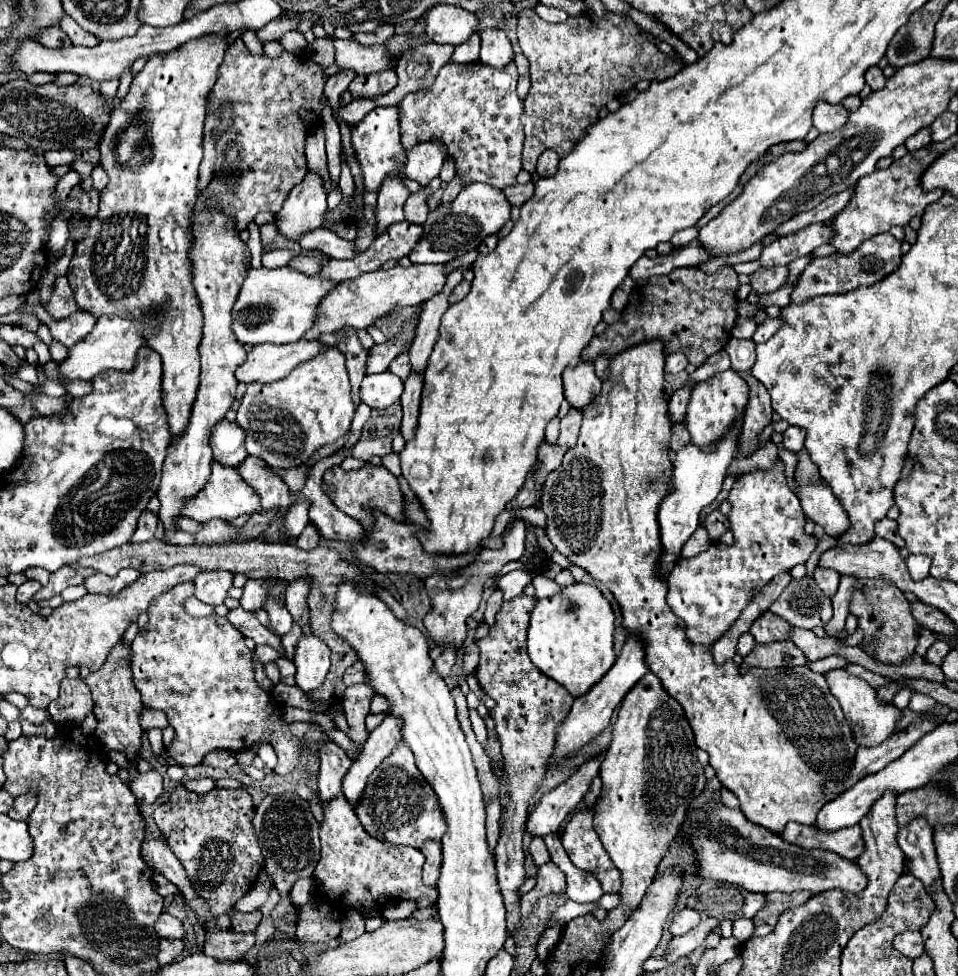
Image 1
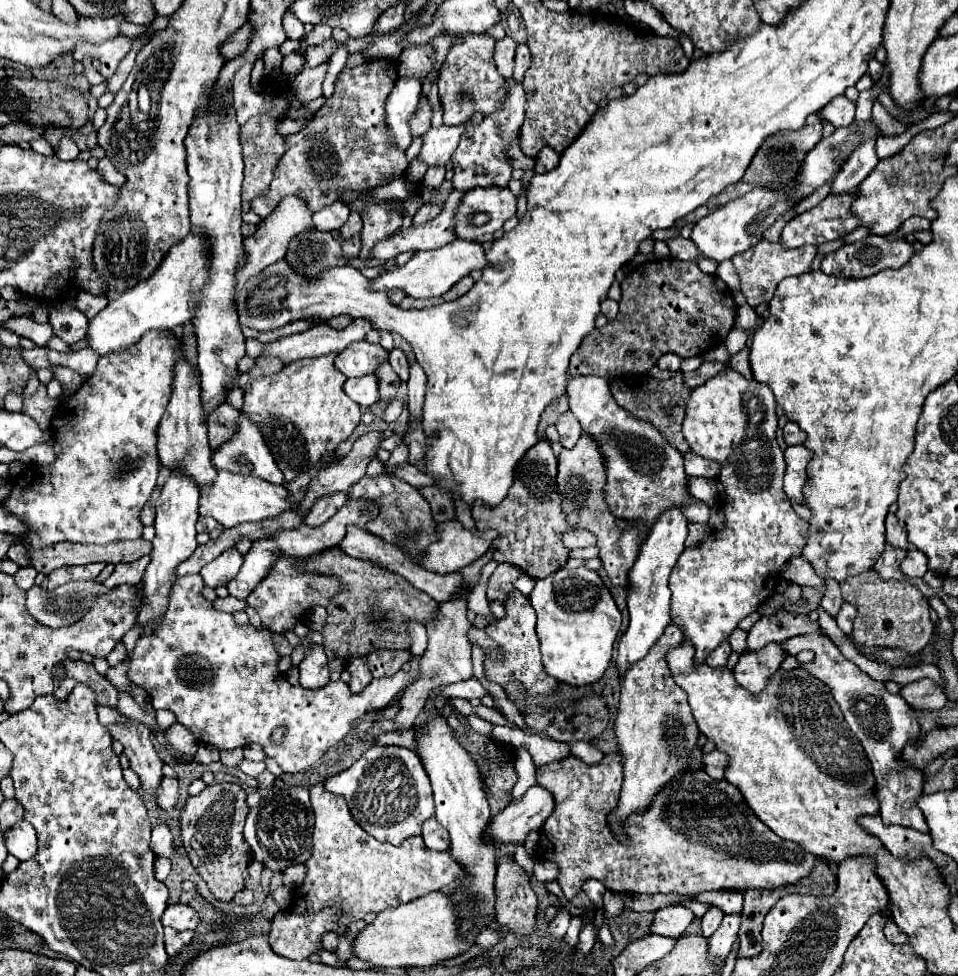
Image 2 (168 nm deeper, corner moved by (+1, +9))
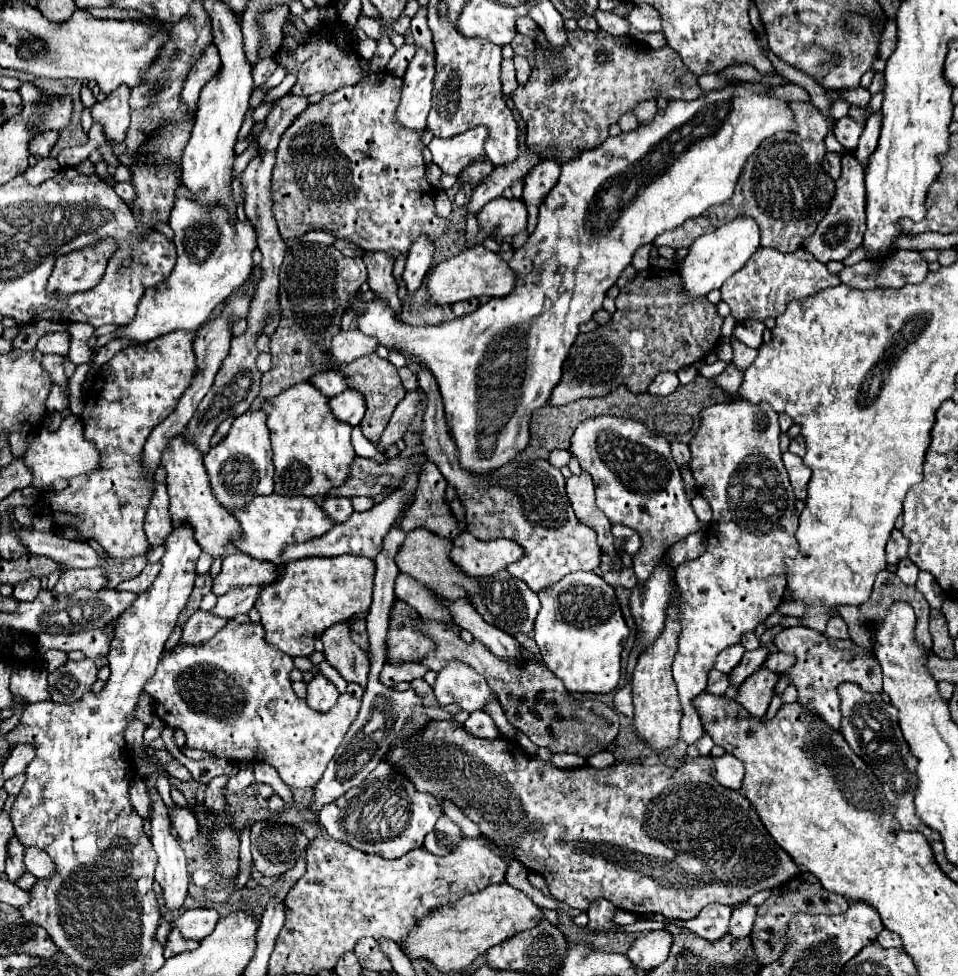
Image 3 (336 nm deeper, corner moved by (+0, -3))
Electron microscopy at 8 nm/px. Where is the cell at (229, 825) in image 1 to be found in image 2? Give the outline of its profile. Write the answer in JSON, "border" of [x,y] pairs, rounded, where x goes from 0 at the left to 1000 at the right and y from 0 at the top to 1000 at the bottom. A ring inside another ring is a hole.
{"border":[[[222,803],[208,816],[197,818],[189,832],[191,867],[222,918],[235,924],[243,922],[245,914],[256,910],[258,885],[262,881],[262,869],[254,859],[254,844],[260,832],[256,818],[258,814],[249,803]]]}

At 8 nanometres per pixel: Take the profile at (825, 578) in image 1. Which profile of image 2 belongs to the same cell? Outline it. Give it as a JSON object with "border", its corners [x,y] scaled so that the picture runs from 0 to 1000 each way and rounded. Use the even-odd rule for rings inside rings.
{"border":[[[861,594],[863,596],[863,602],[861,602],[861,609],[859,609],[859,615],[857,615],[857,621],[863,625],[863,629],[867,629],[870,633],[874,631],[880,615],[878,615],[878,602],[872,594]]]}

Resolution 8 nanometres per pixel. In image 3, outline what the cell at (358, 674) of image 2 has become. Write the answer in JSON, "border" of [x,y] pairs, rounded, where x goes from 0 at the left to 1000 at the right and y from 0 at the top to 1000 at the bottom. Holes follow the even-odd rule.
{"border":[[[349,639],[334,652],[338,660],[340,676],[355,689],[355,693],[361,699],[372,699],[378,705],[382,705],[384,689],[386,689],[386,676],[382,668],[378,668],[367,656],[363,639]]]}

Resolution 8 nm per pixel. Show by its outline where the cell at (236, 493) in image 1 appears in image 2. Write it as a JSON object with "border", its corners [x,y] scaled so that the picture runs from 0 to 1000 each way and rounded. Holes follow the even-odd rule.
{"border":[[[227,484],[227,492],[220,498],[210,500],[208,527],[224,531],[233,541],[245,541],[254,535],[272,535],[287,531],[297,523],[312,523],[310,516],[302,512],[302,502],[297,498],[281,496],[266,488],[249,488],[241,484]]]}

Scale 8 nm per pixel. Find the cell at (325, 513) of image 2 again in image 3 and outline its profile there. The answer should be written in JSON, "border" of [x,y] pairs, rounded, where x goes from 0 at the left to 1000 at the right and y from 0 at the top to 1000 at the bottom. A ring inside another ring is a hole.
{"border":[[[342,510],[342,512],[336,514],[336,523],[349,535],[359,535],[370,525],[370,520],[367,520],[363,510]]]}

